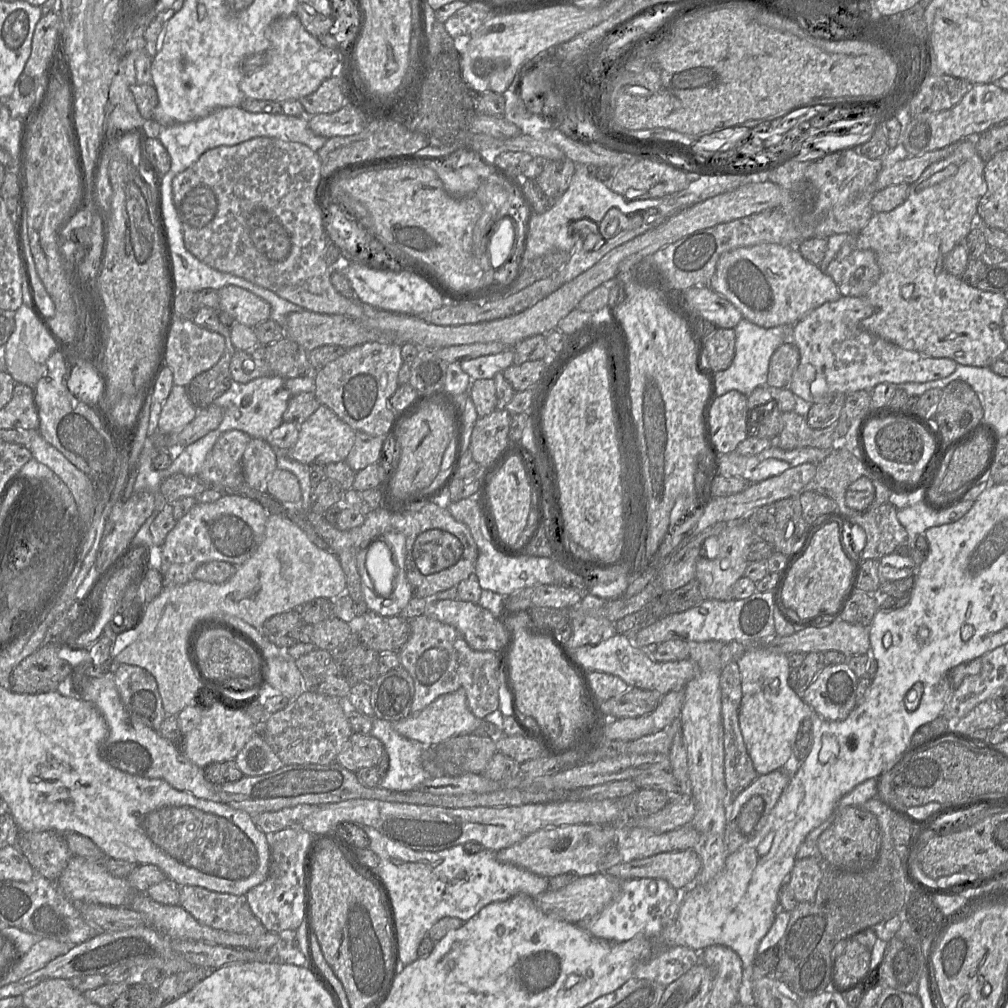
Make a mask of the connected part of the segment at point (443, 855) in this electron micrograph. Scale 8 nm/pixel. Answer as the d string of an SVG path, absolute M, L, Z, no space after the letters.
M362 825L369 837L369 848L379 857L378 873L385 881L395 909L399 967L404 967L417 960L417 949L429 929L443 917L455 917L463 922L471 919L483 907L499 901L505 901L517 894L526 894L533 898L549 889L549 879L534 874L522 867L503 863L496 858L496 853L482 849L477 853L468 853L463 845L457 845L437 852L415 851L394 842L375 828Z

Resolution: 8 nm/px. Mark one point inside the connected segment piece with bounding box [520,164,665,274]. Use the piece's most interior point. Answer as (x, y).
(589, 196)

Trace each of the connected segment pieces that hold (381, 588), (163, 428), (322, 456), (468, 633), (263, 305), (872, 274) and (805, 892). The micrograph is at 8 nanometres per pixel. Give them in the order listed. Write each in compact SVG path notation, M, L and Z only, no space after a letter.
M376 539L369 545L364 564L372 579L374 589L381 595L388 595L392 590L395 565L393 556L383 540Z
M174 385L165 404L162 407L158 423L158 430L165 434L178 433L196 417L199 409L202 408L197 408L194 406L188 397L184 386Z
M320 404L318 409L299 426L298 440L287 453L293 460L301 464L326 466L330 463L345 461L354 444L355 436L356 431L343 422L332 410Z
M460 599L427 601L426 615L453 626L478 651L498 652L506 634L495 613L477 603Z
M228 285L221 288L218 293L220 309L240 324L255 328L271 316L270 304L244 288Z
M856 235L848 238L826 268L826 273L834 280L842 296L864 297L878 281L881 271L875 253L871 250L859 249L855 239Z
M816 858L796 860L787 884L798 903L809 902L815 898L823 875L823 865L825 864Z

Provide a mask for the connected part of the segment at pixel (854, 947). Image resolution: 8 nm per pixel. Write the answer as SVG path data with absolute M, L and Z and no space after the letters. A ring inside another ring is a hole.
M853 939L838 942L832 950L832 987L859 984L870 972L871 949Z

